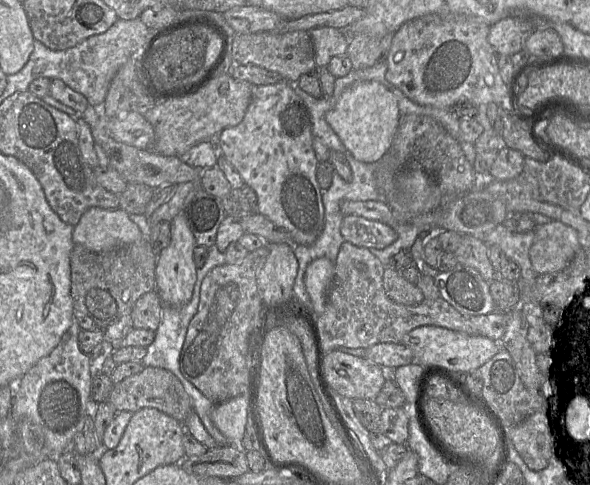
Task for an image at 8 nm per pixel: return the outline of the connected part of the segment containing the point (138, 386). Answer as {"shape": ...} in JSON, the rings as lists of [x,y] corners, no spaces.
{"shape":[[[144,367],[140,373],[115,384],[107,401],[116,412],[135,413],[144,408],[154,408],[174,418],[181,424],[193,412],[192,400],[179,379],[170,371],[156,367]]]}

